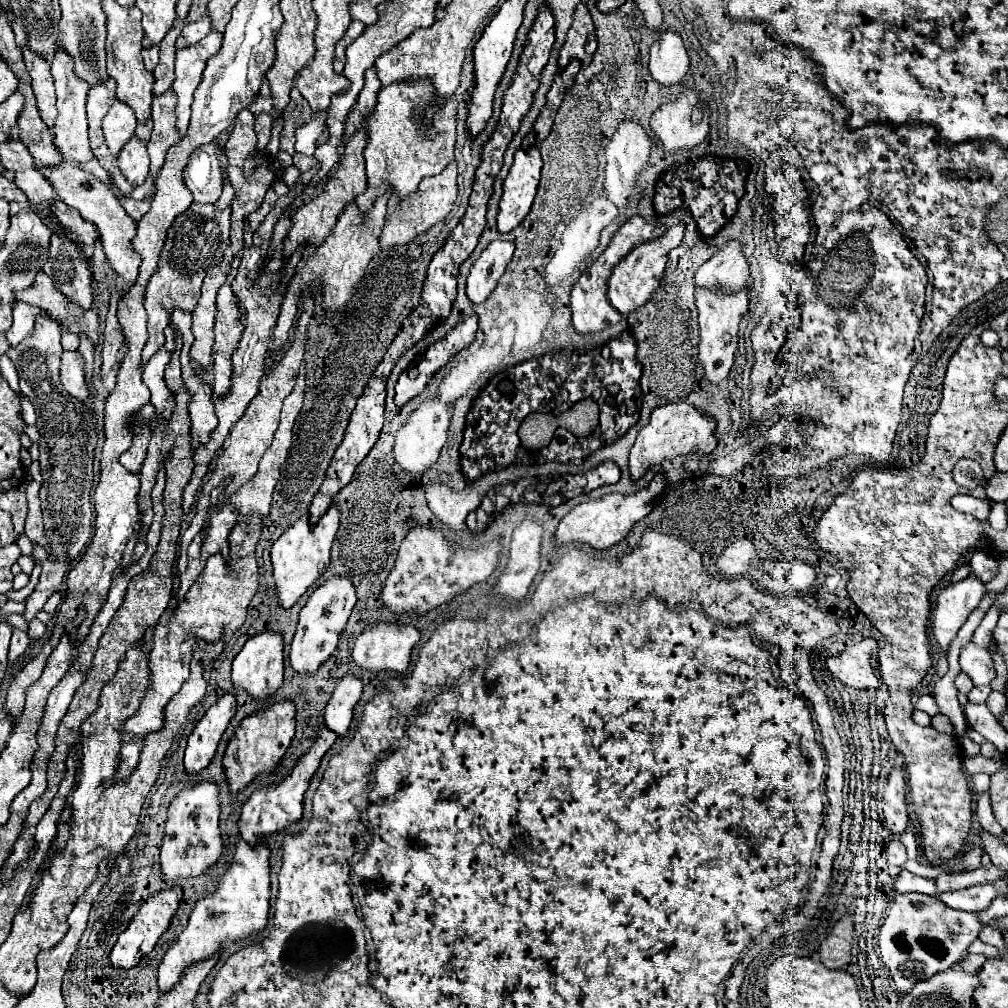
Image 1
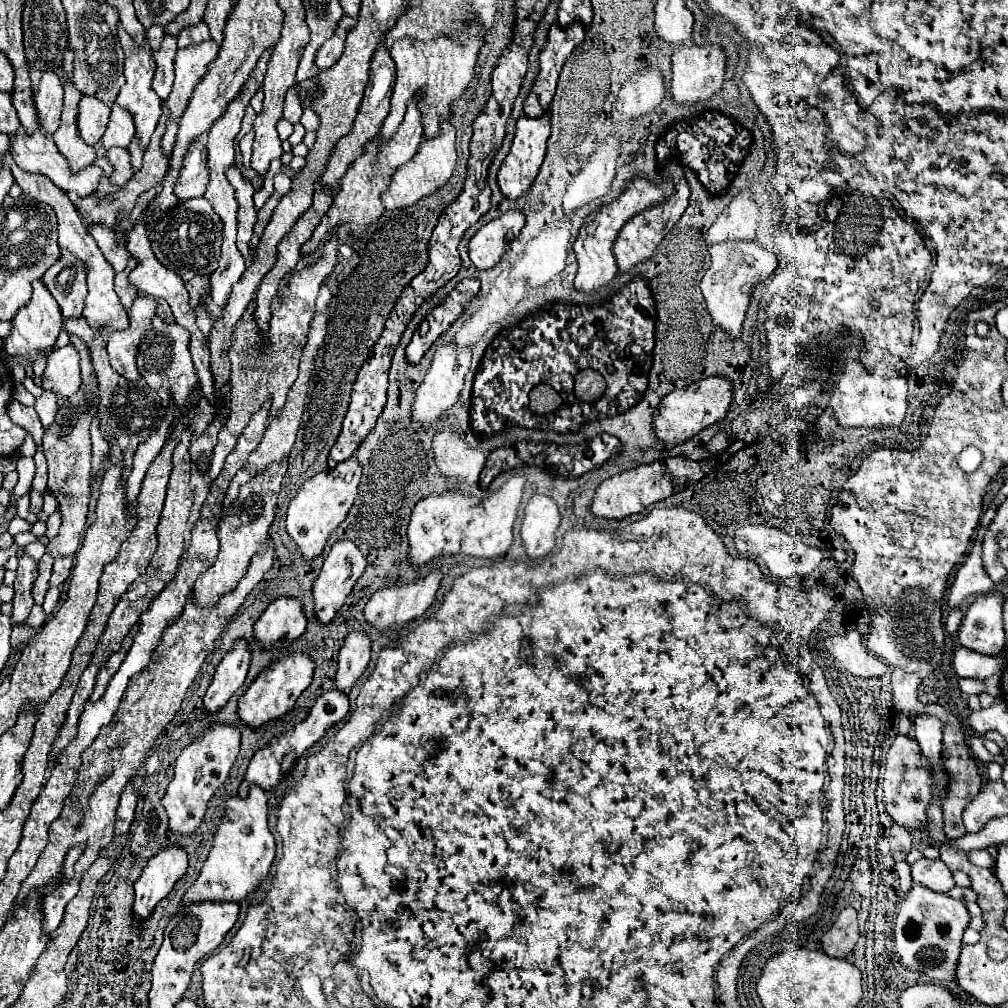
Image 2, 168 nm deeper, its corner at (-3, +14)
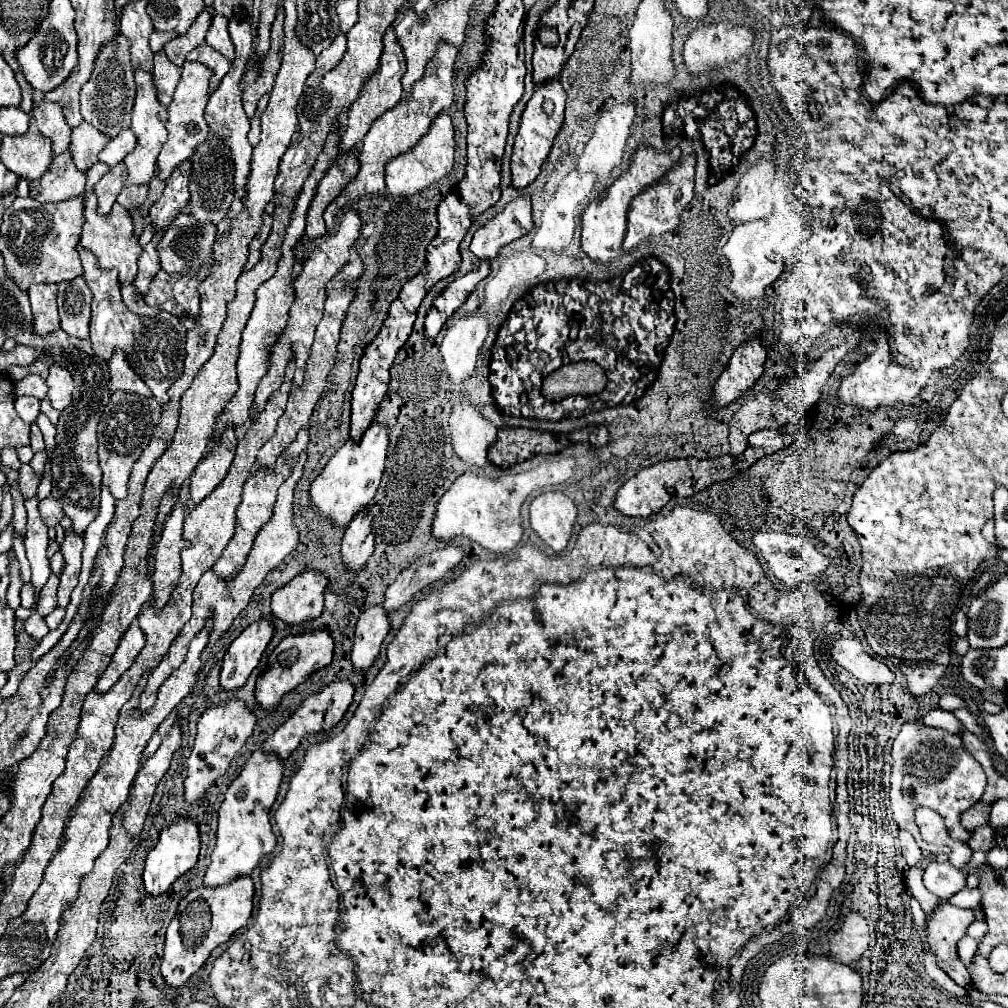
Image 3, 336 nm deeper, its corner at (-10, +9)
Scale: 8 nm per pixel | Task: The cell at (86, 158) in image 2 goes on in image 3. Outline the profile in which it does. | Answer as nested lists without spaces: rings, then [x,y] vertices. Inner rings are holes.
[[[69,151],[55,157],[49,171],[37,181],[37,195],[39,203],[57,203],[67,201],[85,191],[85,173],[77,171]]]

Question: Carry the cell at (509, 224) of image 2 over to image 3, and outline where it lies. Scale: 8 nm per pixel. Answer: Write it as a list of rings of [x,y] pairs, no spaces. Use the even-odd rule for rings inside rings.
[[[523,195],[507,203],[499,215],[495,215],[475,233],[471,241],[471,251],[479,259],[493,259],[503,245],[527,235],[531,229],[531,201],[529,195]]]

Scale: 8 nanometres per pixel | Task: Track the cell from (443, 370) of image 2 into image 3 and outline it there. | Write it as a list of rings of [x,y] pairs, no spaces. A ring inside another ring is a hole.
[[[465,315],[451,321],[441,343],[441,355],[445,361],[445,371],[453,383],[471,377],[487,333],[489,317],[485,315]]]

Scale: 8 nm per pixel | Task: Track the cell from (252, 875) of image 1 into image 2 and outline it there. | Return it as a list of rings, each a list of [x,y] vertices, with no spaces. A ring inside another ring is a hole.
[[[258,786],[250,788],[246,800],[232,796],[226,802],[226,812],[218,832],[214,836],[214,846],[202,866],[200,876],[184,894],[184,906],[194,902],[242,902],[268,876],[276,852],[274,836],[268,830],[268,812],[266,812],[266,792]]]

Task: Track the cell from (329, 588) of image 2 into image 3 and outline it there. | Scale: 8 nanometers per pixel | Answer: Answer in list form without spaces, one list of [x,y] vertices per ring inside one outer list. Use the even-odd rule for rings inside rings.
[[[365,507],[365,509],[361,509],[361,513],[357,513],[353,517],[353,521],[349,523],[349,527],[345,531],[345,537],[341,543],[341,553],[343,553],[345,565],[351,571],[361,571],[373,553],[375,535],[373,535],[371,523],[373,523],[371,509]]]

